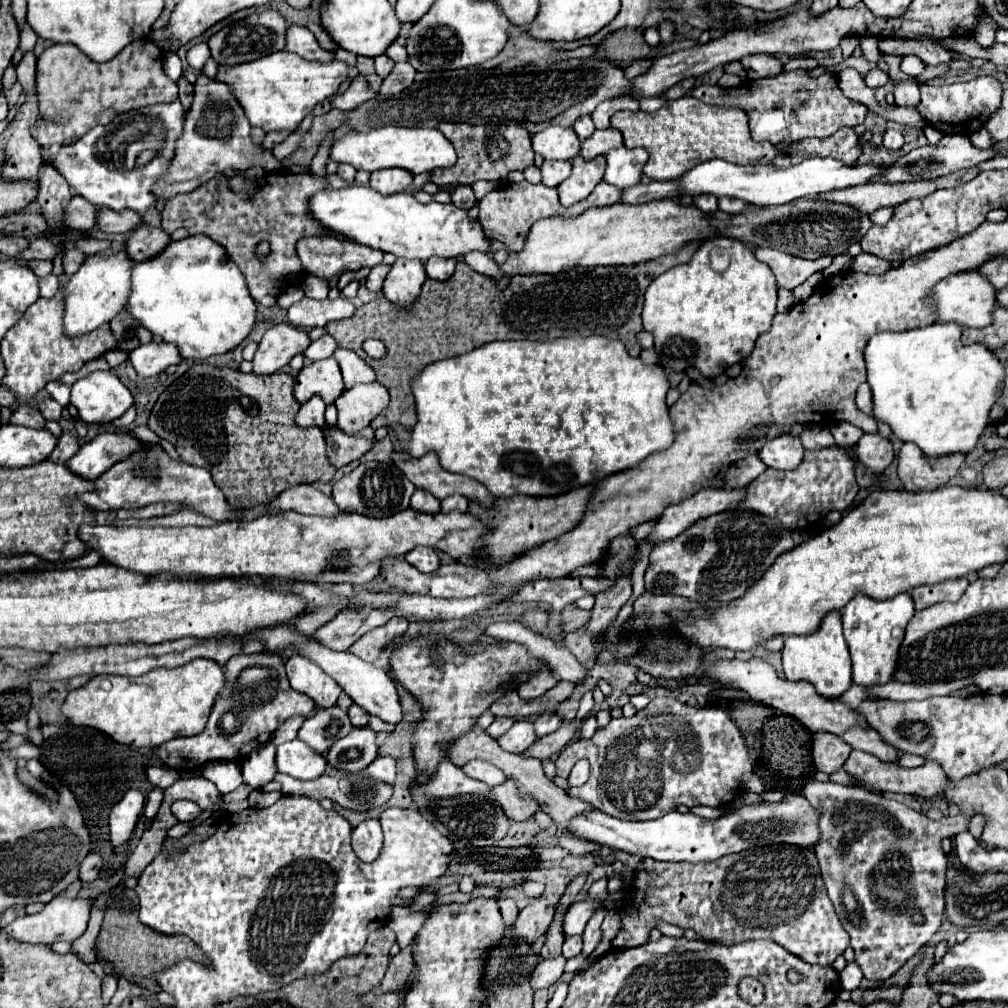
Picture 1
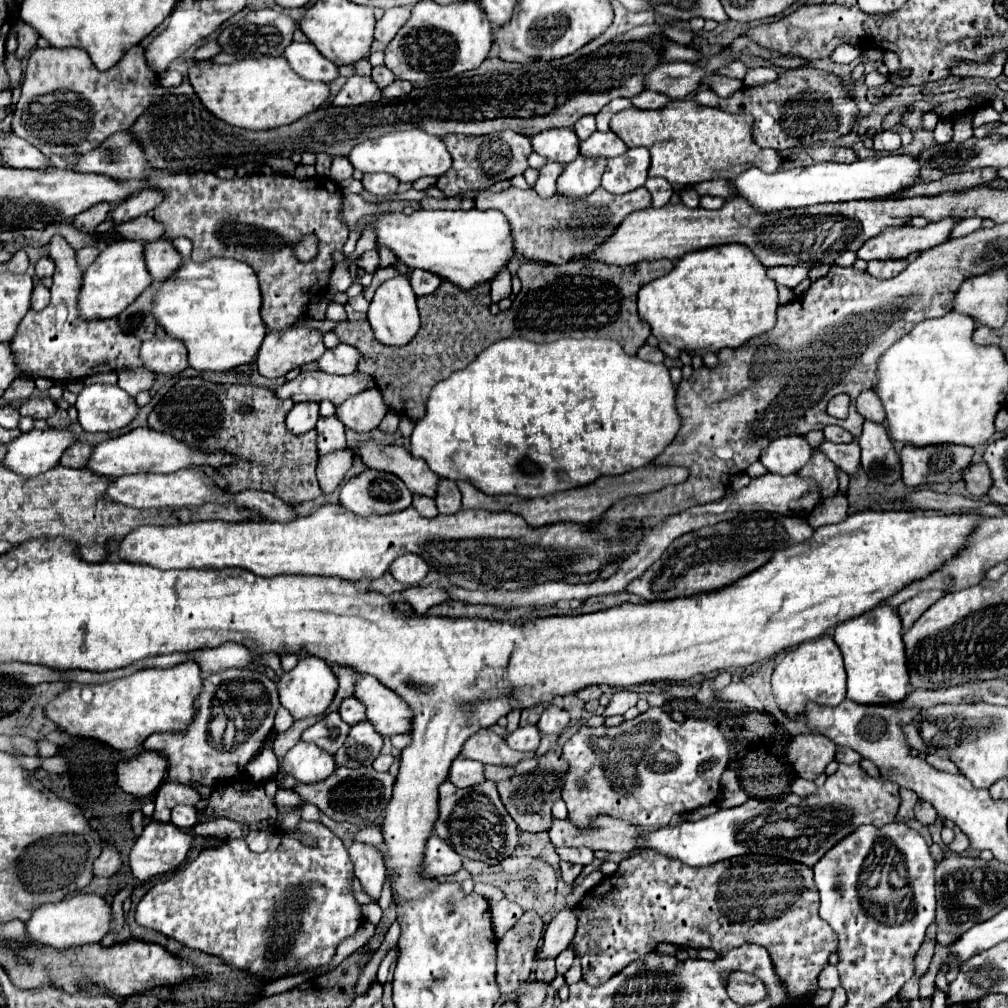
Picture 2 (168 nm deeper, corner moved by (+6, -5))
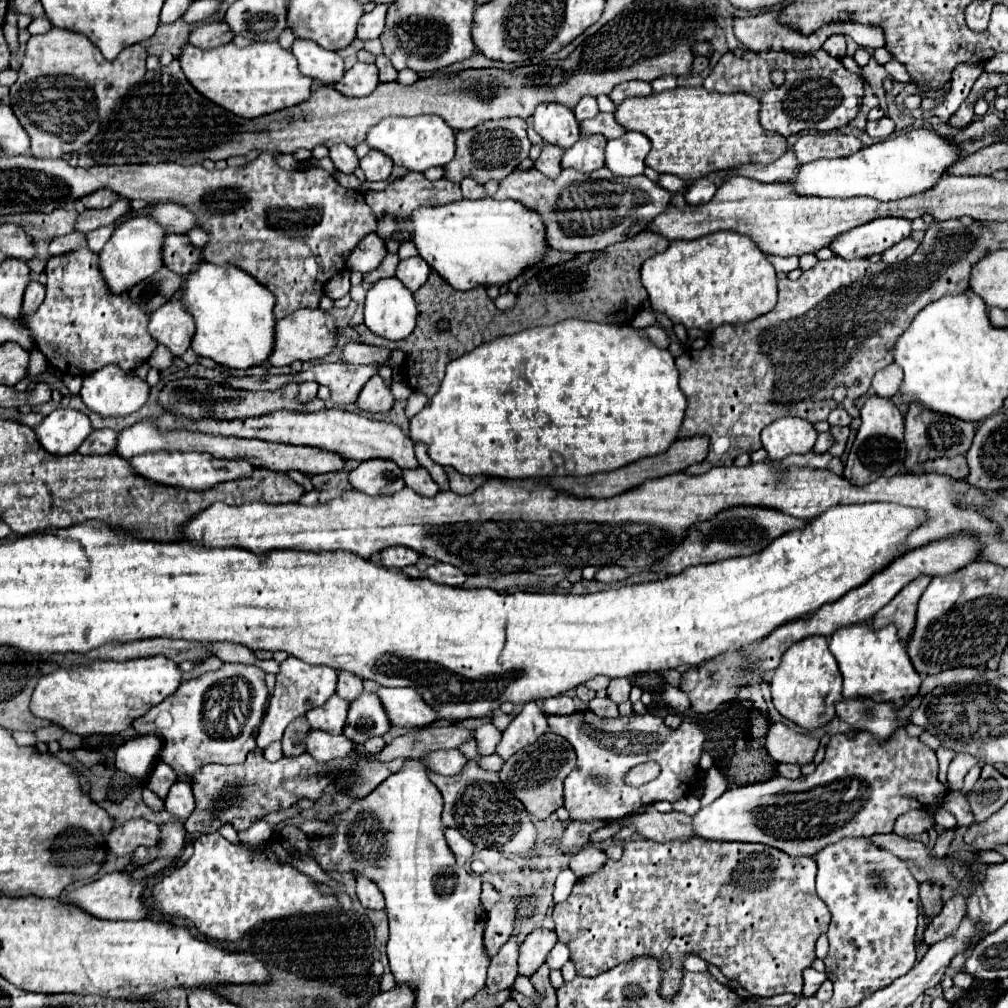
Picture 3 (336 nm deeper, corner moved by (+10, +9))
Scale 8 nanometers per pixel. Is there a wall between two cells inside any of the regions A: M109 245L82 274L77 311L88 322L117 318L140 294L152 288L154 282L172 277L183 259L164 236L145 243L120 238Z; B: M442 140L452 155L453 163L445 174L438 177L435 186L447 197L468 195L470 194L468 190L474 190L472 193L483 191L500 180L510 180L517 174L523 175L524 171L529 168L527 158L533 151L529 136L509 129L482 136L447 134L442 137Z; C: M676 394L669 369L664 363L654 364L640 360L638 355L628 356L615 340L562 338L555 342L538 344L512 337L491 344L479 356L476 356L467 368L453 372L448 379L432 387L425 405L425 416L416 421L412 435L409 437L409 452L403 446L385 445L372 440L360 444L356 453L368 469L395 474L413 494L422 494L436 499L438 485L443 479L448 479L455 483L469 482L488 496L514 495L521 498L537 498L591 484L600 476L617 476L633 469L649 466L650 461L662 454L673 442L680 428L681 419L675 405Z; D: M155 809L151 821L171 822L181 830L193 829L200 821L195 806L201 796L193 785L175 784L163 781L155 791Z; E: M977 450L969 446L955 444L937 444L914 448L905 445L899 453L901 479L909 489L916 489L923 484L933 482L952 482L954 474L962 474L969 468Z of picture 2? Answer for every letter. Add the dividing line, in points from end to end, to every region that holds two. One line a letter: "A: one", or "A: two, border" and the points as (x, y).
A: two, border (144, 243), (142, 252), (143, 262), (154, 281)
B: one
C: two, border (409, 450), (414, 456), (421, 457), (442, 479)
D: two, border (194, 806), (177, 804), (170, 811), (171, 821)
E: one

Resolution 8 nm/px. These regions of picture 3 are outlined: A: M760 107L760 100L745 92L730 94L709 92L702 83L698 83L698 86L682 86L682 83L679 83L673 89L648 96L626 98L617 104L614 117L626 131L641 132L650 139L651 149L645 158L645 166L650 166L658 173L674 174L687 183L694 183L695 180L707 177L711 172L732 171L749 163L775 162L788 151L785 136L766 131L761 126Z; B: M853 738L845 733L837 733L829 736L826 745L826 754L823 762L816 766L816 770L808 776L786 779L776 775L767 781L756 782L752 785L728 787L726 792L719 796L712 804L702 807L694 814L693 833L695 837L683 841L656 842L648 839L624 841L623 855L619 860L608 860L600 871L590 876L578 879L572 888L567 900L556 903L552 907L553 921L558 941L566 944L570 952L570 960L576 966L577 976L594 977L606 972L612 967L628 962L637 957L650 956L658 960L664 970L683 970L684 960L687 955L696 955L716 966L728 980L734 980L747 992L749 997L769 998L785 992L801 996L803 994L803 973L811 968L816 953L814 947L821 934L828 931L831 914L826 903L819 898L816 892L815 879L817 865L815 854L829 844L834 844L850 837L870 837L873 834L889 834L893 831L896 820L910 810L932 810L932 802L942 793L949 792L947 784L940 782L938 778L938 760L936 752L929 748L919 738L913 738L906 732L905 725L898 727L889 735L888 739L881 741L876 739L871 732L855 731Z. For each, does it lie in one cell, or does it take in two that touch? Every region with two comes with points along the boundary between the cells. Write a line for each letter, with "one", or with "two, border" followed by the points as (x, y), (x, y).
A: one
B: two, border (695, 837), (764, 843), (790, 855), (809, 855), (814, 857)

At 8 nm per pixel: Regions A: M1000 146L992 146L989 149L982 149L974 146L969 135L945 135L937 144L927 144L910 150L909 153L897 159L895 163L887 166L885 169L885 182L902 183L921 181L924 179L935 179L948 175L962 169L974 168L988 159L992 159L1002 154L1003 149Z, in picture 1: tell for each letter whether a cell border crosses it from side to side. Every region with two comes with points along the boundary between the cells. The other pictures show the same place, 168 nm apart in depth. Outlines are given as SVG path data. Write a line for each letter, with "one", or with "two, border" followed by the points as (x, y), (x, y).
A: one

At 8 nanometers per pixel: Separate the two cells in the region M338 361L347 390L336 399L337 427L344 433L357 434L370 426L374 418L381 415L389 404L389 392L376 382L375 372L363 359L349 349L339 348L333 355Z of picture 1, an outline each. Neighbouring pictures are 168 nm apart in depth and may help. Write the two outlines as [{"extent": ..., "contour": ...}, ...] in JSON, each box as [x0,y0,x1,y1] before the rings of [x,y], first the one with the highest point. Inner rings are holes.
[{"extent":[333,348,376,388],"contour":[[[339,348],[333,355],[338,361],[346,388],[376,382],[375,372],[363,359],[349,349]]]},{"extent":[336,382,389,434],"contour":[[[378,382],[357,384],[336,399],[337,427],[344,433],[357,434],[370,426],[389,404],[389,392]]]}]

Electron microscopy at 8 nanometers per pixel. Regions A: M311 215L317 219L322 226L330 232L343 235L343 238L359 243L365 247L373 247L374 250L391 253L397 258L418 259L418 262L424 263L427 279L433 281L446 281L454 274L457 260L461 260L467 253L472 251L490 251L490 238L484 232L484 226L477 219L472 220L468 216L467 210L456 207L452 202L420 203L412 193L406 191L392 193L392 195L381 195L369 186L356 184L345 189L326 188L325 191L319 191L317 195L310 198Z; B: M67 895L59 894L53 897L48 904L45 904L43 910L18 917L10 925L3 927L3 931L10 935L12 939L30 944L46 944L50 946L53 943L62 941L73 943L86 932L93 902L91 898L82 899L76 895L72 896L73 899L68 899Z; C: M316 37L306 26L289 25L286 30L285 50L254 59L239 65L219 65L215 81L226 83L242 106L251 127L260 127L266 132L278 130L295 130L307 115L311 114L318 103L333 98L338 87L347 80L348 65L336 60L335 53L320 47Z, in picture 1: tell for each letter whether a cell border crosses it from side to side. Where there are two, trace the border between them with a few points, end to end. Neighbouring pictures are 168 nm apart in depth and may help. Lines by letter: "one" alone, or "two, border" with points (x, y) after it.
A: two, border (457, 259), (430, 257), (424, 263)
B: one
C: two, border (284, 50), (293, 52), (310, 61), (330, 62), (335, 60)

